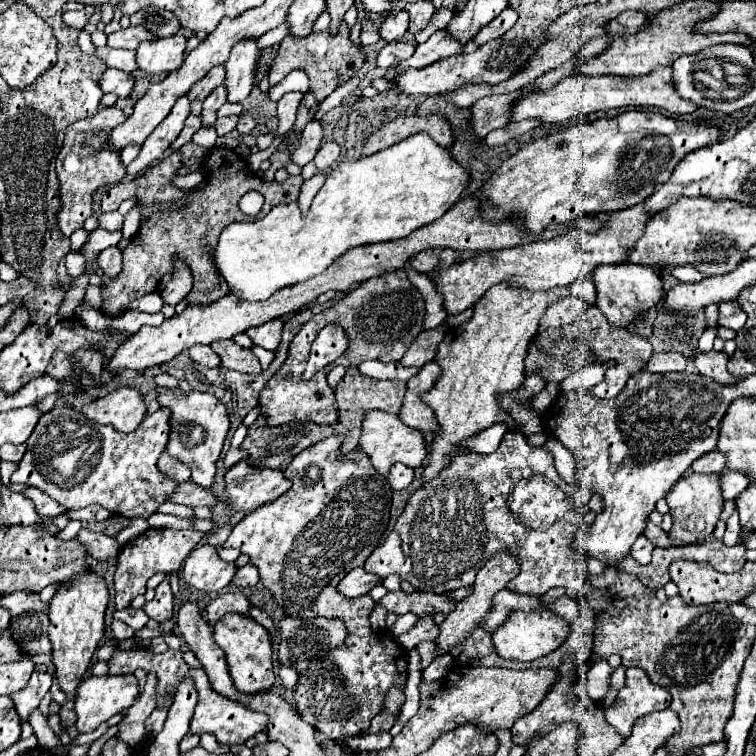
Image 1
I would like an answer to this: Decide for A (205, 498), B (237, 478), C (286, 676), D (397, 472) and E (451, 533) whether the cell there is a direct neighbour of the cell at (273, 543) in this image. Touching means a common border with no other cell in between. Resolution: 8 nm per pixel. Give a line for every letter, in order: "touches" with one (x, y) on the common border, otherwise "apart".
A: apart
B: touches (278, 496)
C: touches (296, 681)
D: touches (389, 484)
E: touches (370, 553)

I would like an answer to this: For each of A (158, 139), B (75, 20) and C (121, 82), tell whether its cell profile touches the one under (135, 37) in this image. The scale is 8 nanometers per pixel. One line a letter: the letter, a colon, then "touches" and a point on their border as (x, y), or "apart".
A: apart
B: apart
C: apart

